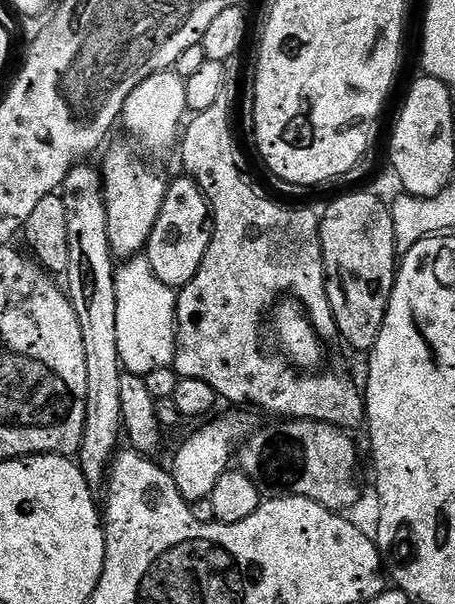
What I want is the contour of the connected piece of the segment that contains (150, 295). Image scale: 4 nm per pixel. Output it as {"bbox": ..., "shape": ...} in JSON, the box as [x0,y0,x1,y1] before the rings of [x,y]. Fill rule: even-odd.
{"bbox":[116,254,176,377],"shape":[[[146,254],[128,258],[116,270],[117,353],[122,370],[131,377],[147,377],[175,362],[176,292],[155,276]],[[124,265],[124,267],[123,267]]]}

